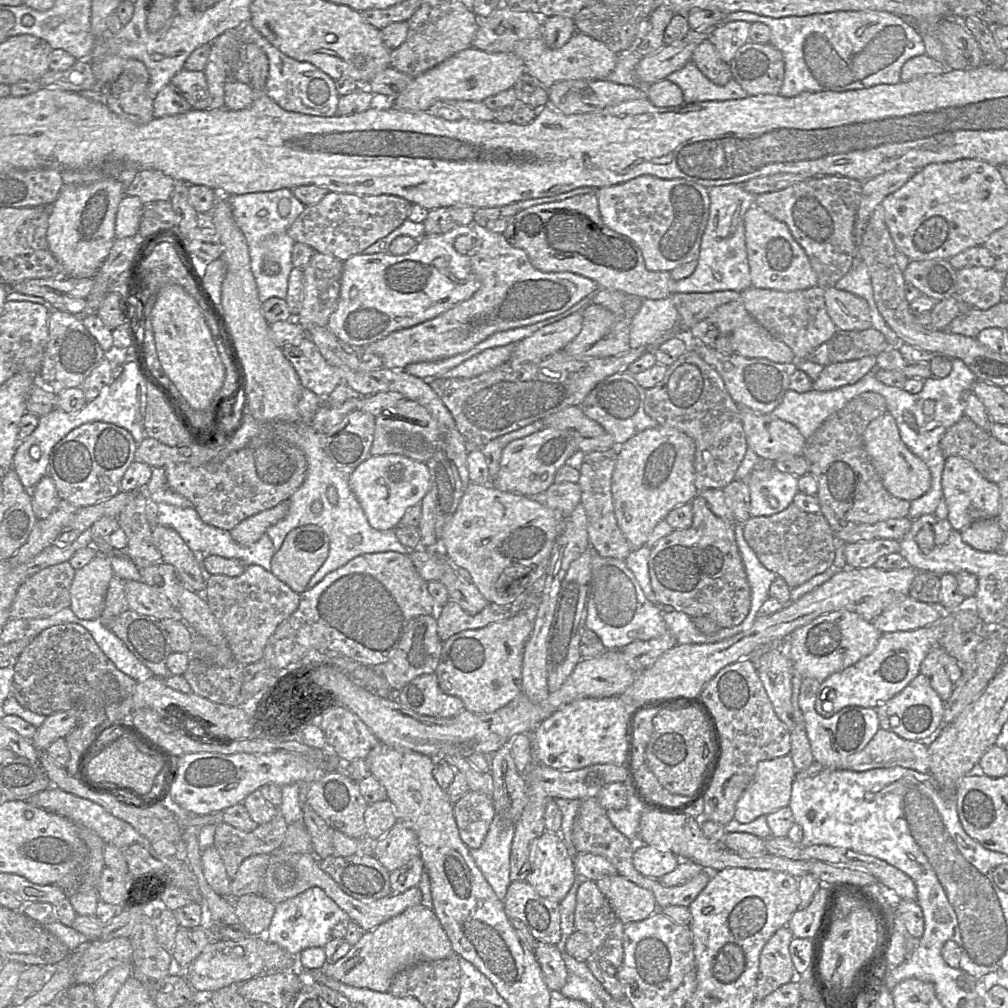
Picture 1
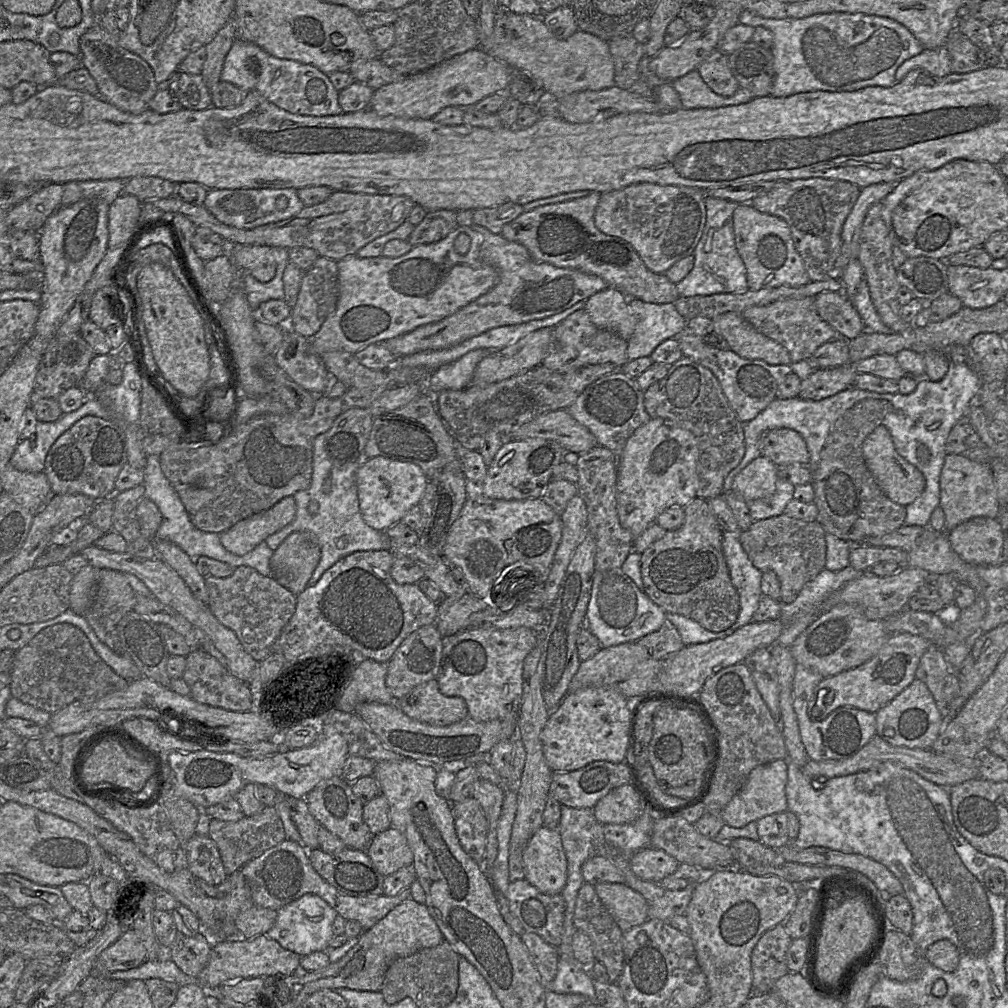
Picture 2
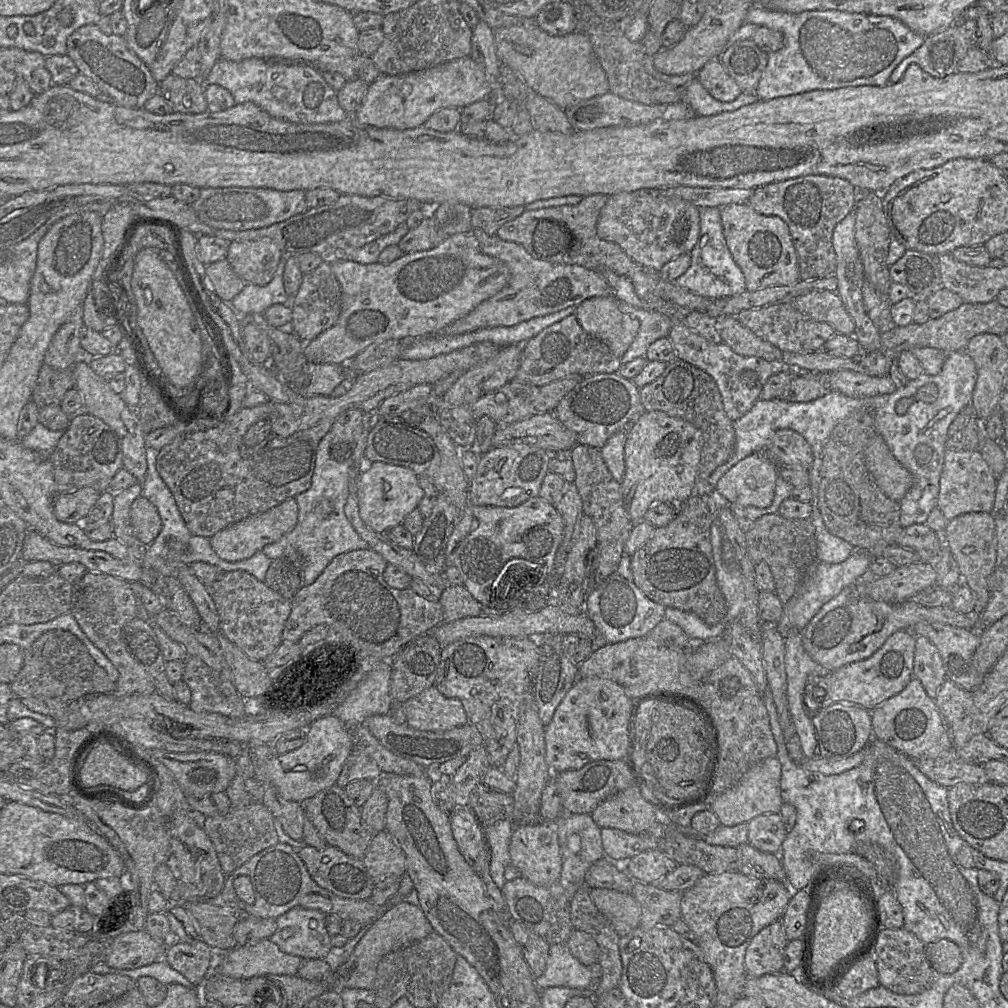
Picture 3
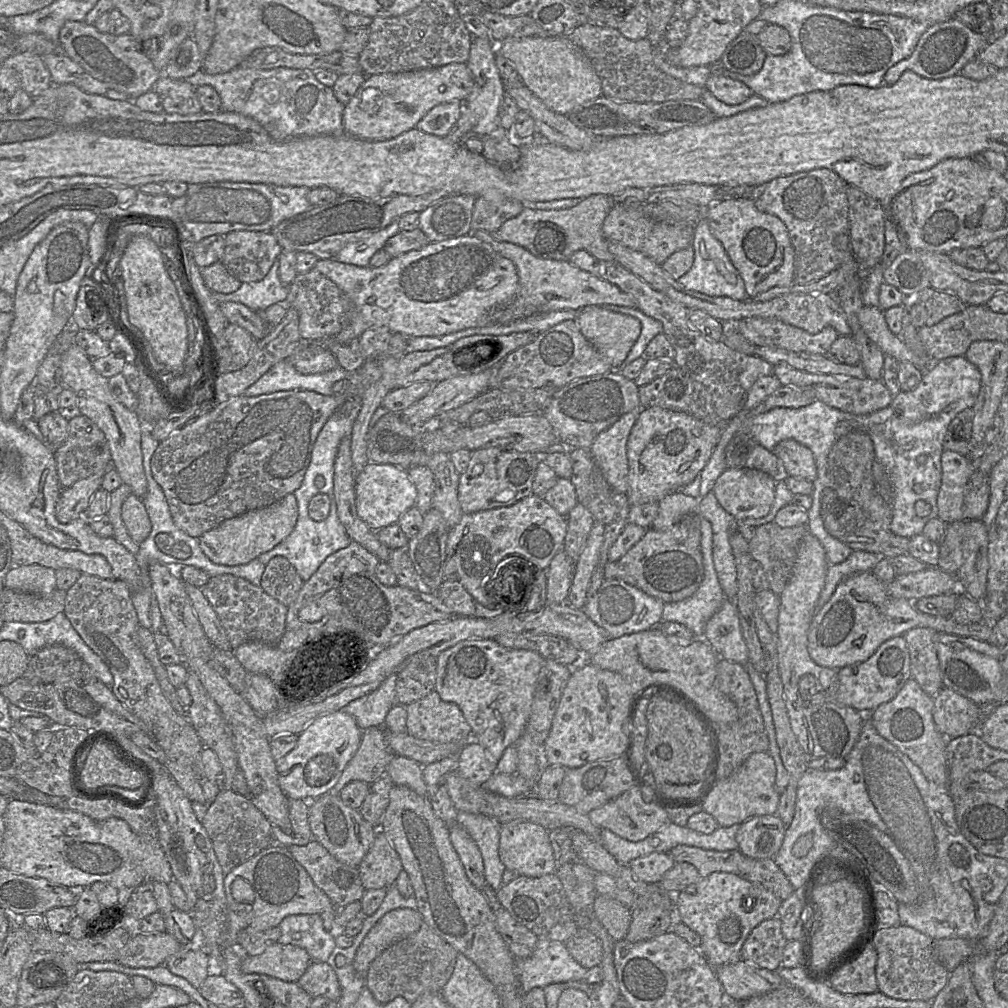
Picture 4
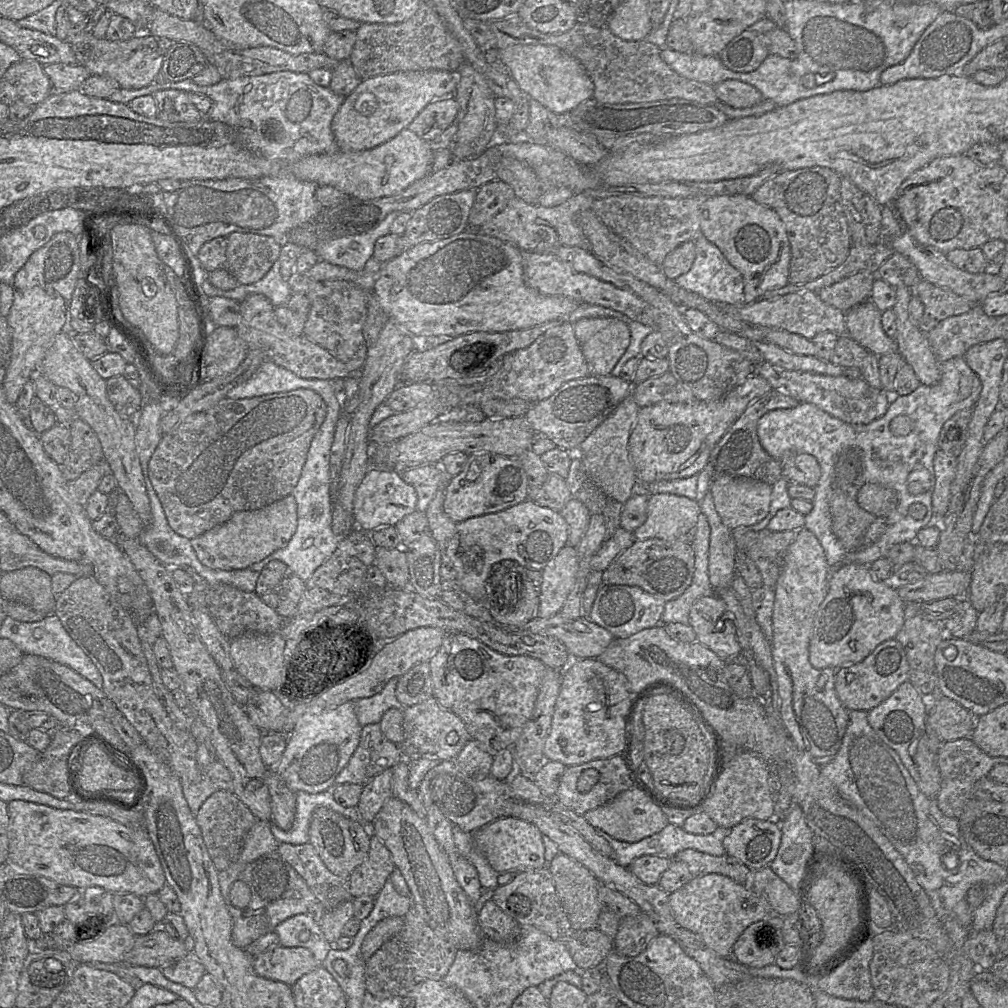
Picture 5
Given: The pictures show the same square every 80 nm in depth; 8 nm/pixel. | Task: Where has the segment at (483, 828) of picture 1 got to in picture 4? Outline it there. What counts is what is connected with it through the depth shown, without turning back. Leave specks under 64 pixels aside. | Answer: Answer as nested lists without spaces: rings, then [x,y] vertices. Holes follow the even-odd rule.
[[[456,823],[450,827],[450,839],[467,878],[475,888],[482,891],[485,886],[484,864],[477,844],[469,833]]]

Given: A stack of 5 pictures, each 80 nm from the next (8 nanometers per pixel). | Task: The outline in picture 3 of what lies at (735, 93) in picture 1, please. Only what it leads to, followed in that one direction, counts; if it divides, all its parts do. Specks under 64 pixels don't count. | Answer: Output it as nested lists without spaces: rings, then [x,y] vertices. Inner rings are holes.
[[[698,78],[683,88],[681,101],[688,104],[699,116],[712,116],[730,112],[758,101],[756,93],[742,93],[732,102],[721,102],[712,97]]]

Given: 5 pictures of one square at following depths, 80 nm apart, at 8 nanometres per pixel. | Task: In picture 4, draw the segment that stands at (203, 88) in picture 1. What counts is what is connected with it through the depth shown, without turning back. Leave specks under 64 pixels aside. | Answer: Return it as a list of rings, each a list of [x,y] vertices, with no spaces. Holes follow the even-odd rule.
[[[162,74],[156,81],[154,91],[159,96],[165,113],[192,115],[203,112],[196,87],[184,80]]]

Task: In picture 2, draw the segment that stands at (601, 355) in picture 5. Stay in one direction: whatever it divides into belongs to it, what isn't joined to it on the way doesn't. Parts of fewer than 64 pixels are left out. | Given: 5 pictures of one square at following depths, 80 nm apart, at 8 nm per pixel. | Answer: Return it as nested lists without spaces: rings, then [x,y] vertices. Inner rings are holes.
[[[607,287],[590,296],[584,305],[591,322],[598,328],[611,331],[628,341],[637,318],[628,310],[629,298],[618,289]]]

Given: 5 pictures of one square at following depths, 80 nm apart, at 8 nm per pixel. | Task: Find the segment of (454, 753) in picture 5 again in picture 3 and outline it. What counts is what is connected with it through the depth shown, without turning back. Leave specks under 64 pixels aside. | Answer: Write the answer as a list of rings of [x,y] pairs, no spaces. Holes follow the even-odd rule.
[[[436,685],[402,705],[406,723],[417,730],[442,732],[469,723],[462,702],[457,698],[445,697]]]

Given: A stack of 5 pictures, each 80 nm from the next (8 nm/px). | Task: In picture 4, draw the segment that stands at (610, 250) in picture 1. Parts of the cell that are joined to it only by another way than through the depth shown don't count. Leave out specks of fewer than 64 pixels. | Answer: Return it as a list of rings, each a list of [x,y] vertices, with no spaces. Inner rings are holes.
[[[593,194],[568,208],[524,207],[518,216],[504,222],[493,235],[499,241],[521,246],[534,256],[543,259],[569,261],[573,253],[585,250],[598,259],[613,262],[615,259],[608,249],[608,240],[602,233],[602,224],[614,203],[615,200],[611,195]]]

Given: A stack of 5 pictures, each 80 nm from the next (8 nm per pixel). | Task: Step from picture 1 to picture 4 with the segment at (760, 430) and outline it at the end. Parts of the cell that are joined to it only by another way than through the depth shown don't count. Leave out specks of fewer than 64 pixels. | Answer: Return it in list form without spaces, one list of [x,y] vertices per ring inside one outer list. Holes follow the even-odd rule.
[[[794,439],[780,441],[773,449],[788,476],[813,482],[817,476],[817,466],[812,451]]]

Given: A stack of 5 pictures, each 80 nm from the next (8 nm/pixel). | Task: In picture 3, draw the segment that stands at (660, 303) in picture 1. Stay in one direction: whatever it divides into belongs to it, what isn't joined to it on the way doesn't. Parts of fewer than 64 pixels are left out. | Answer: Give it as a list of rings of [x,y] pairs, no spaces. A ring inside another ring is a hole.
[[[618,301],[620,311],[634,316],[640,322],[640,327],[633,342],[620,358],[621,364],[638,357],[645,357],[648,347],[657,339],[668,337],[671,320],[668,316],[650,310],[636,308],[626,302]]]

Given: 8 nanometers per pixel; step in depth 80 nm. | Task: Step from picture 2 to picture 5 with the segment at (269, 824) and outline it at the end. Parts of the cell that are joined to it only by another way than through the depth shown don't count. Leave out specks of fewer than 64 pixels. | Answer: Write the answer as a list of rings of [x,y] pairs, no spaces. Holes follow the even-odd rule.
[[[219,790],[212,794],[200,807],[195,816],[201,829],[203,841],[218,871],[226,870],[239,856],[244,839],[258,821],[250,809],[232,792]]]

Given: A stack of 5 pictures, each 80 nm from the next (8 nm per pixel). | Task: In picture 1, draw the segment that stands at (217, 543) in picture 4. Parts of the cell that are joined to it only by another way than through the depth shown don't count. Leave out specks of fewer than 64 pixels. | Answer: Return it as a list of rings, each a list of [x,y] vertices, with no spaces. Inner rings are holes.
[[[289,499],[275,507],[242,520],[230,530],[232,539],[241,546],[251,546],[266,533],[267,529],[283,519],[289,510]]]

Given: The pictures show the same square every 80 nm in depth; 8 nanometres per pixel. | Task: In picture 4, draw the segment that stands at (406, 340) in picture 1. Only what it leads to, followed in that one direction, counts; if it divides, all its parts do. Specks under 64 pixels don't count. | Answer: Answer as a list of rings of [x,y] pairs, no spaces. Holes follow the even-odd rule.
[[[472,230],[473,235],[487,243],[494,251],[511,260],[518,273],[519,289],[514,301],[504,310],[495,314],[494,323],[509,323],[537,313],[554,312],[564,309],[580,310],[588,305],[619,305],[634,308],[635,300],[622,292],[616,285],[583,271],[570,263],[534,256],[525,248],[497,240],[493,234],[483,230]]]

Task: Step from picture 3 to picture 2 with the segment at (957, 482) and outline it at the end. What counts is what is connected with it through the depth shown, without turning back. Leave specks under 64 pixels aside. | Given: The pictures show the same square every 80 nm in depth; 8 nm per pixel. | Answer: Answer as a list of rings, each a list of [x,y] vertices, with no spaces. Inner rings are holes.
[[[946,454],[940,475],[940,502],[945,514],[945,530],[975,518],[997,519],[1002,506],[998,500],[996,484],[989,465],[981,464],[957,454]]]

